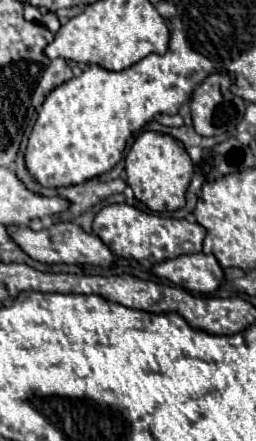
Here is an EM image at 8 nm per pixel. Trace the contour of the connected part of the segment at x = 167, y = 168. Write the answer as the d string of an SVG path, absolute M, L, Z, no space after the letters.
M142 132L126 154L126 174L136 200L146 204L152 212L174 212L186 204L186 190L194 166L188 152L182 150L174 138L158 132Z

